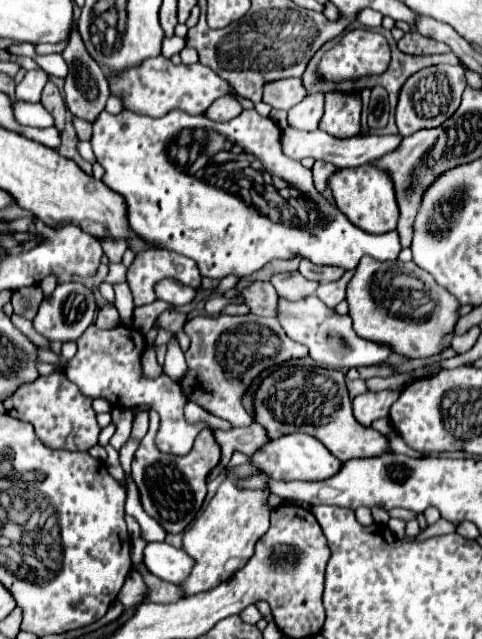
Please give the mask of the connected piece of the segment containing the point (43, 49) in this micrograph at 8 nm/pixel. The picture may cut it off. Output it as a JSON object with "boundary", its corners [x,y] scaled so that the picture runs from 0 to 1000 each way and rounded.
{"boundary":[[[141,63],[120,69],[79,69],[73,72],[73,78],[79,85],[129,83],[139,70]]]}

